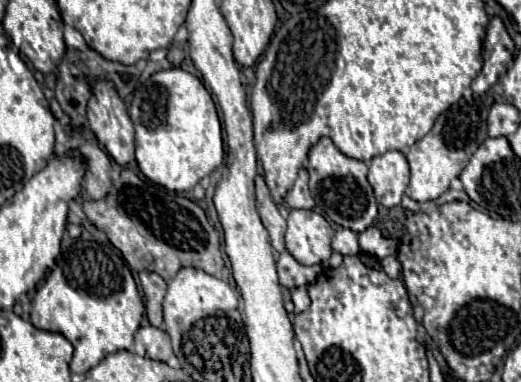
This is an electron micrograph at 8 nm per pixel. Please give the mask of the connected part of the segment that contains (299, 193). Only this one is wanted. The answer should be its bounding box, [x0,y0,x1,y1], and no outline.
[283,168,315,210]

